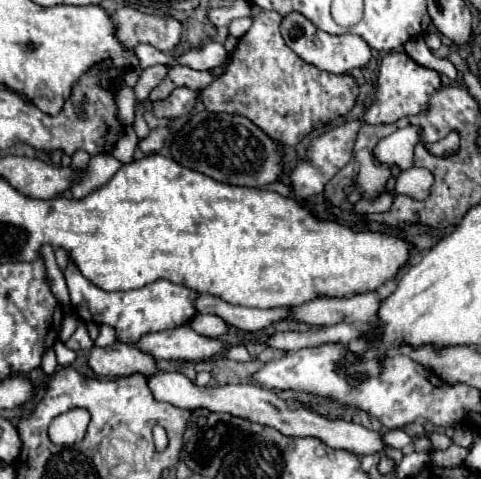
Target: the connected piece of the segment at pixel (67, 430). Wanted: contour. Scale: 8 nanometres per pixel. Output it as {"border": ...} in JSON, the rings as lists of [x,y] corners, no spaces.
{"border":[[[71,409],[51,421],[49,439],[55,445],[75,445],[85,437],[85,429],[89,425],[87,409]]]}

